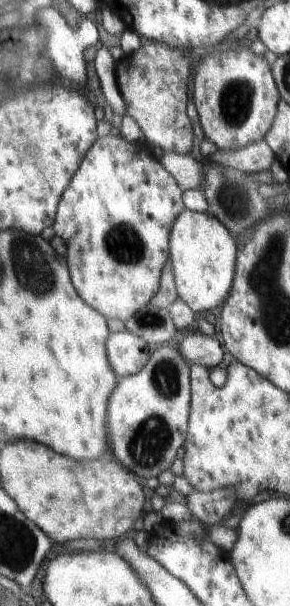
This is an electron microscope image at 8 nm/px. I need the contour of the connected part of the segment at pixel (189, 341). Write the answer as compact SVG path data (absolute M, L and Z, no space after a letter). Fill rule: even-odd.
M201 333L187 334L180 341L177 349L190 367L195 363L210 372L225 357L225 351L217 343L217 340L205 334L201 335Z

